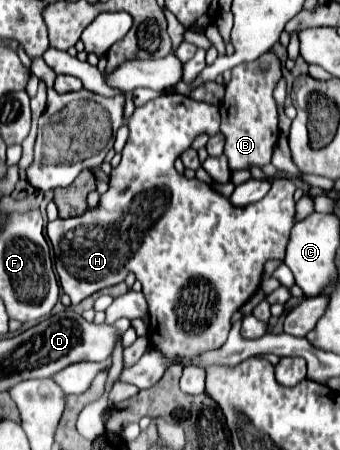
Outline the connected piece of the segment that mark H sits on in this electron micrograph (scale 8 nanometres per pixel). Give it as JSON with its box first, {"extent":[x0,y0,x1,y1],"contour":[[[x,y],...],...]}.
{"extent":[47,93,295,365],"contour":[[[165,93],[165,95],[159,95],[157,99],[147,101],[141,107],[135,107],[135,111],[129,117],[127,125],[129,125],[129,139],[127,139],[127,143],[123,147],[121,163],[119,163],[119,167],[115,167],[111,171],[109,191],[105,195],[101,195],[99,207],[85,211],[81,217],[69,217],[69,219],[49,221],[47,231],[49,231],[49,239],[51,239],[51,245],[53,245],[53,251],[55,251],[55,269],[57,269],[57,275],[59,275],[61,289],[69,295],[71,305],[77,305],[77,303],[81,303],[89,295],[93,295],[93,293],[97,293],[97,291],[101,291],[105,287],[111,287],[124,281],[127,273],[133,271],[135,277],[141,281],[145,299],[149,303],[149,319],[151,319],[149,321],[149,343],[151,343],[151,347],[155,347],[157,351],[161,351],[173,363],[179,363],[181,359],[185,359],[185,365],[191,365],[191,361],[195,357],[203,355],[205,351],[217,349],[217,341],[227,341],[227,325],[231,325],[233,313],[239,311],[259,291],[259,287],[261,287],[263,263],[269,261],[269,259],[273,259],[273,257],[283,257],[285,245],[289,241],[289,231],[291,231],[293,219],[295,219],[295,199],[293,199],[295,185],[293,185],[293,181],[273,181],[269,193],[261,201],[251,203],[247,207],[233,207],[227,197],[221,197],[221,193],[215,193],[207,183],[201,183],[199,179],[187,179],[187,177],[179,175],[175,171],[175,167],[173,167],[175,157],[181,155],[193,143],[193,139],[199,133],[215,135],[219,131],[219,107],[215,107],[215,105],[199,103],[199,101],[195,101],[195,99],[187,97],[187,95],[179,95],[179,93]]]}

